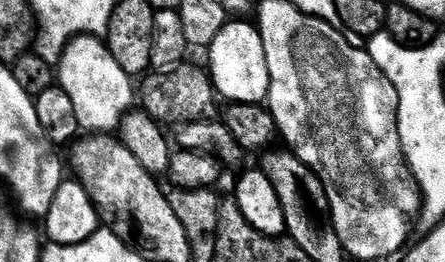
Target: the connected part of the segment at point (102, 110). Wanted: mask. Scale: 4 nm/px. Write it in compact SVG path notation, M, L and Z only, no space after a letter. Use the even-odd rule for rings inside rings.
M82 34L66 43L57 63L57 86L72 101L78 125L87 132L115 132L124 114L132 109L137 94L131 90L132 75L127 74L98 37Z

